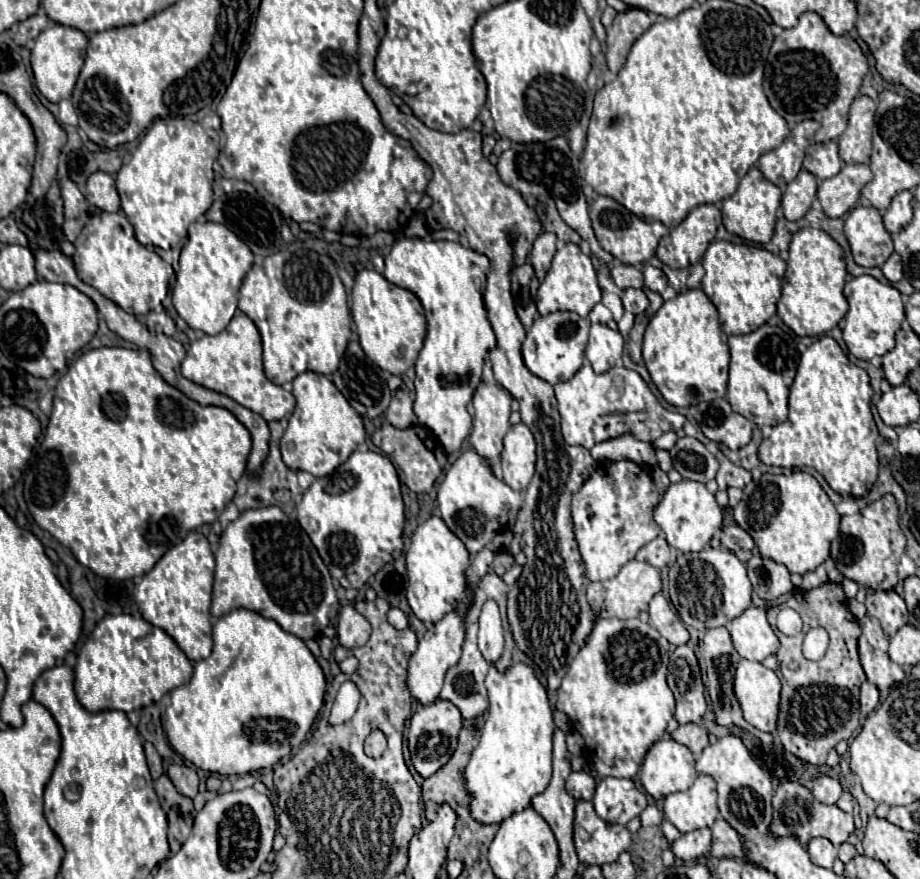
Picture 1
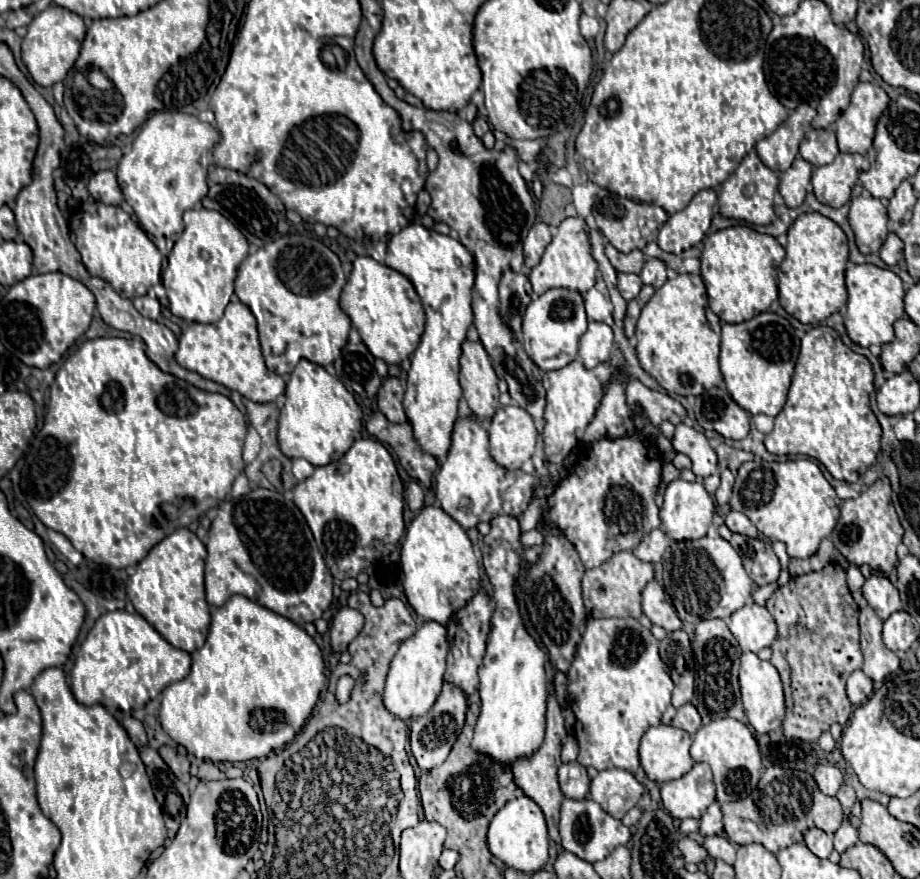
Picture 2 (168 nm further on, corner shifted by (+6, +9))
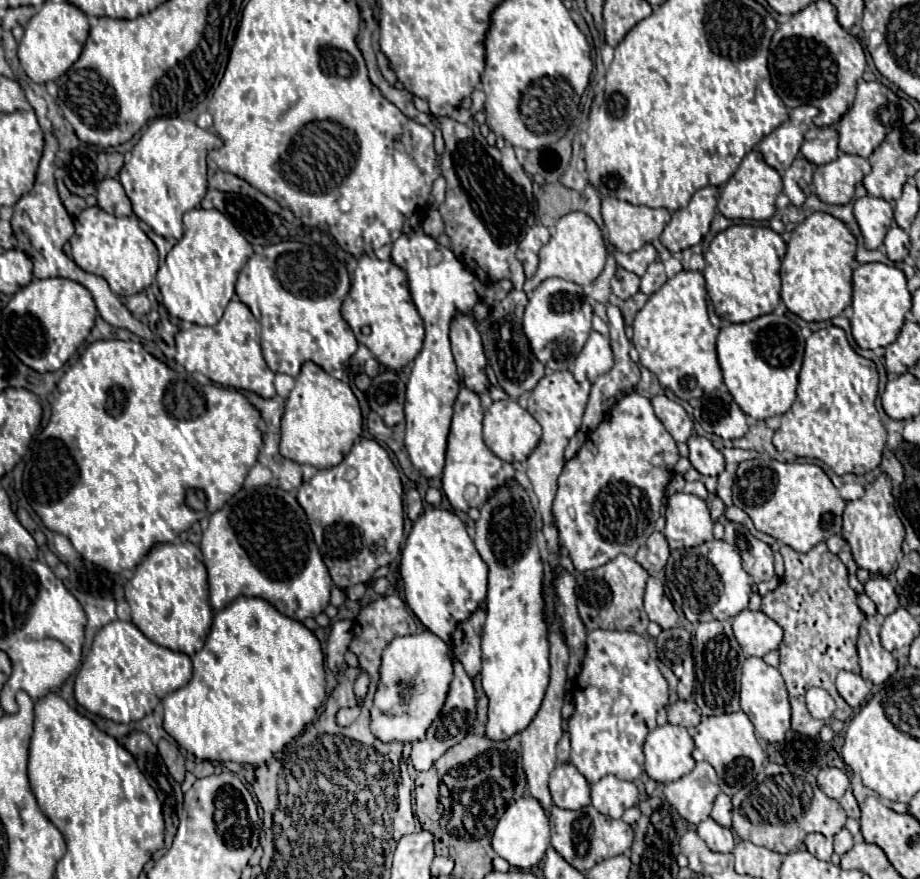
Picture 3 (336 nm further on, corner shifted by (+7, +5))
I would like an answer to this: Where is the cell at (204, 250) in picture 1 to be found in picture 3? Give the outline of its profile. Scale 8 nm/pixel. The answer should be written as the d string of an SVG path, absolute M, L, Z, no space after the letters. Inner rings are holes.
M193 208L183 214L183 226L183 238L167 254L167 268L159 268L156 274L162 304L179 320L215 326L235 294L237 274L253 254L253 248L219 210Z

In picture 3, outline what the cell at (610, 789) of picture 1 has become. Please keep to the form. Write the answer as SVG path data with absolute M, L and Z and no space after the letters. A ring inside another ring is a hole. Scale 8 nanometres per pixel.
M603 776L599 782L591 784L593 806L609 818L621 818L627 808L635 806L637 794L639 790L633 782L615 776Z

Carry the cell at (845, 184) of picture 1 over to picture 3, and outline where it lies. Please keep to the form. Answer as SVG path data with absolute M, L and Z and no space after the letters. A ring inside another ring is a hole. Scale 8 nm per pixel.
M841 152L837 160L815 168L813 184L817 188L817 196L827 204L847 204L853 198L855 186L870 171L868 159Z

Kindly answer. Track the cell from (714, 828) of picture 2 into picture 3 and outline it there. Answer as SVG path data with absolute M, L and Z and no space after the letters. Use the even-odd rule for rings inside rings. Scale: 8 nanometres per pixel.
M719 794L711 812L711 818L717 820L719 824L725 824L727 828L731 826L731 798L727 794Z

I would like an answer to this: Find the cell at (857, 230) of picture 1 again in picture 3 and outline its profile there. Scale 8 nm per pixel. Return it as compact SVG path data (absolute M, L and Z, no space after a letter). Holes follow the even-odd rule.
M863 196L855 200L855 218L865 238L865 246L869 250L875 250L879 244L883 244L885 234L893 224L893 208L883 198Z

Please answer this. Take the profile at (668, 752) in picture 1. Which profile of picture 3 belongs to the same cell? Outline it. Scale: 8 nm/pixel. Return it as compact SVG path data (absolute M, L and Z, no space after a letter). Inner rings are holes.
M675 724L657 726L645 740L645 770L649 778L663 784L679 780L681 776L689 774L695 768L695 760L691 752L693 752L693 738L683 726L675 726Z

